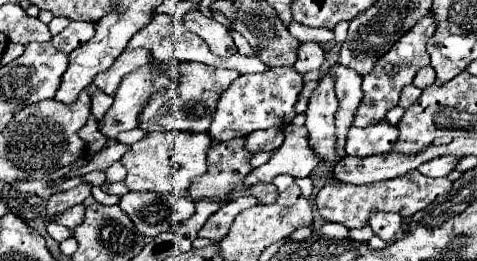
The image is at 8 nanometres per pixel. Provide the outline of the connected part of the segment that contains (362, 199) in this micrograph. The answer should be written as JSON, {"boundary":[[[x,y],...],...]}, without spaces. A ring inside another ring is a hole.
{"boundary":[[[418,170],[408,172],[406,176],[368,184],[368,186],[356,186],[356,184],[338,184],[338,180],[328,180],[324,188],[316,194],[316,208],[318,214],[328,222],[338,222],[352,228],[364,228],[368,226],[370,214],[376,212],[398,212],[402,218],[410,218],[418,210],[426,208],[430,202],[434,202],[438,196],[444,196],[450,190],[452,182],[448,178],[428,178],[422,176]]]}

